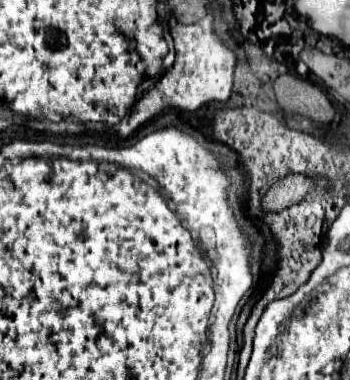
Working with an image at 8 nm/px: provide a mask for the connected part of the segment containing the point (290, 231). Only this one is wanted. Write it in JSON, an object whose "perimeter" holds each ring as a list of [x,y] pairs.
{"perimeter":[[[305,196],[301,202],[297,202],[297,204],[293,204],[293,206],[289,206],[289,208],[285,208],[285,210],[281,210],[281,212],[263,212],[261,216],[263,216],[263,220],[271,226],[271,230],[277,230],[277,242],[279,242],[279,270],[275,272],[275,276],[273,276],[273,282],[271,282],[271,286],[269,286],[269,290],[263,294],[263,298],[253,306],[253,312],[251,312],[251,316],[249,316],[249,320],[247,320],[247,324],[245,324],[245,328],[243,328],[243,336],[245,336],[245,350],[243,350],[243,354],[247,352],[247,348],[251,346],[251,338],[253,338],[253,330],[255,330],[255,324],[257,324],[257,320],[259,320],[259,316],[263,314],[263,310],[265,310],[265,306],[271,302],[271,300],[275,300],[275,298],[285,298],[285,296],[289,296],[289,294],[293,294],[299,286],[303,286],[307,280],[309,280],[309,276],[311,276],[311,272],[317,268],[317,264],[321,262],[321,232],[323,232],[323,222],[325,222],[325,212],[327,212],[327,198],[319,198],[319,196]]]}

